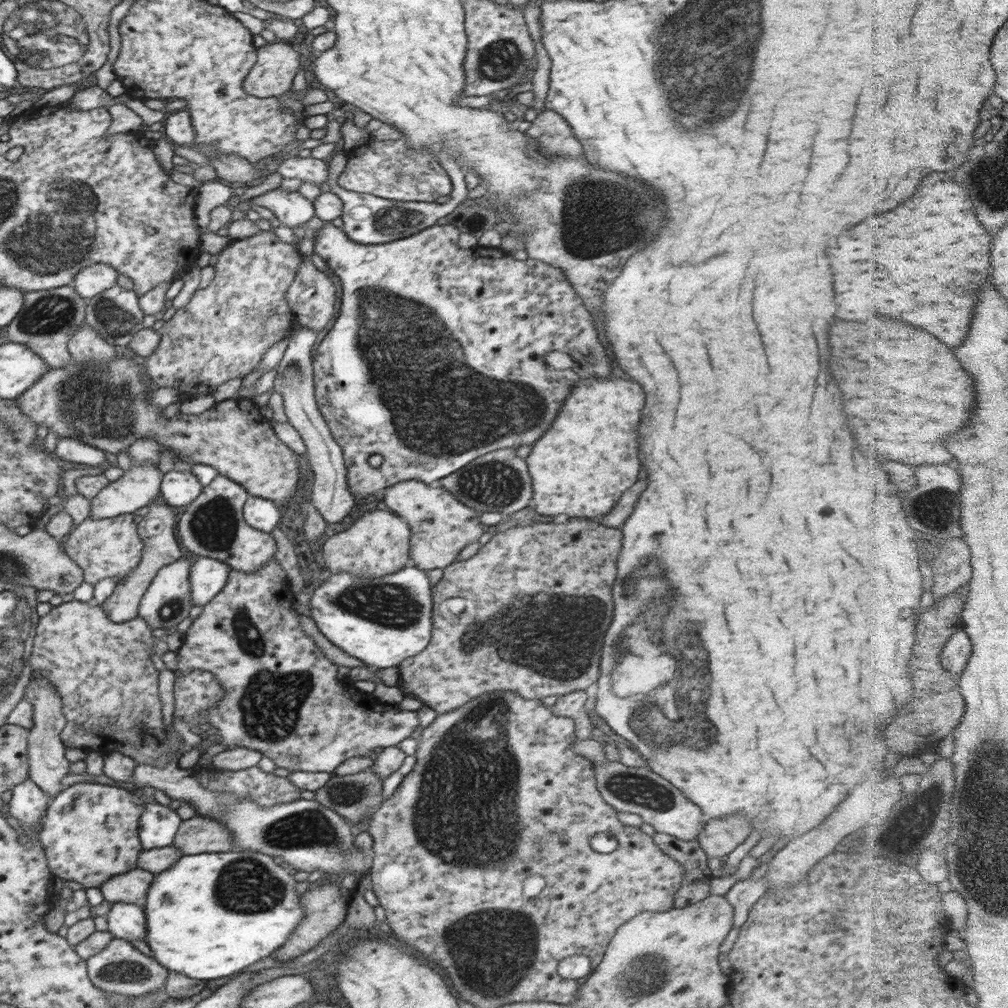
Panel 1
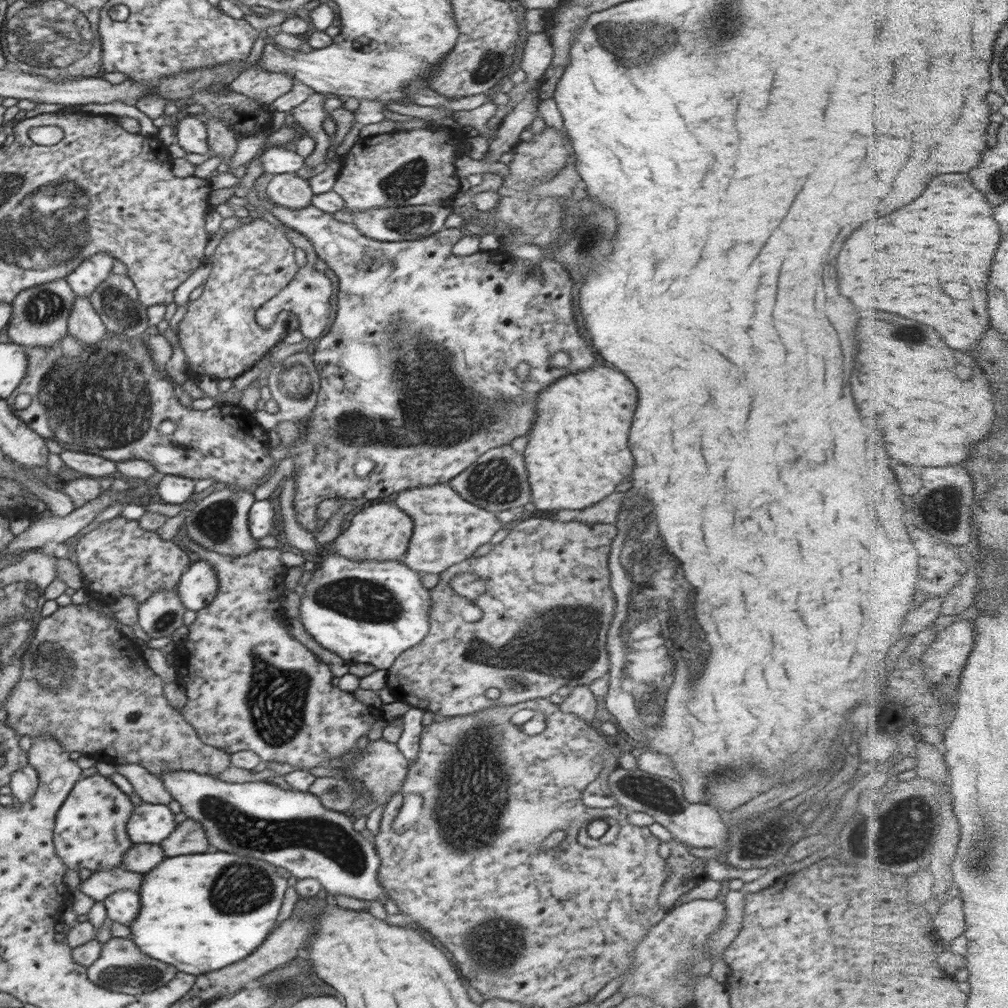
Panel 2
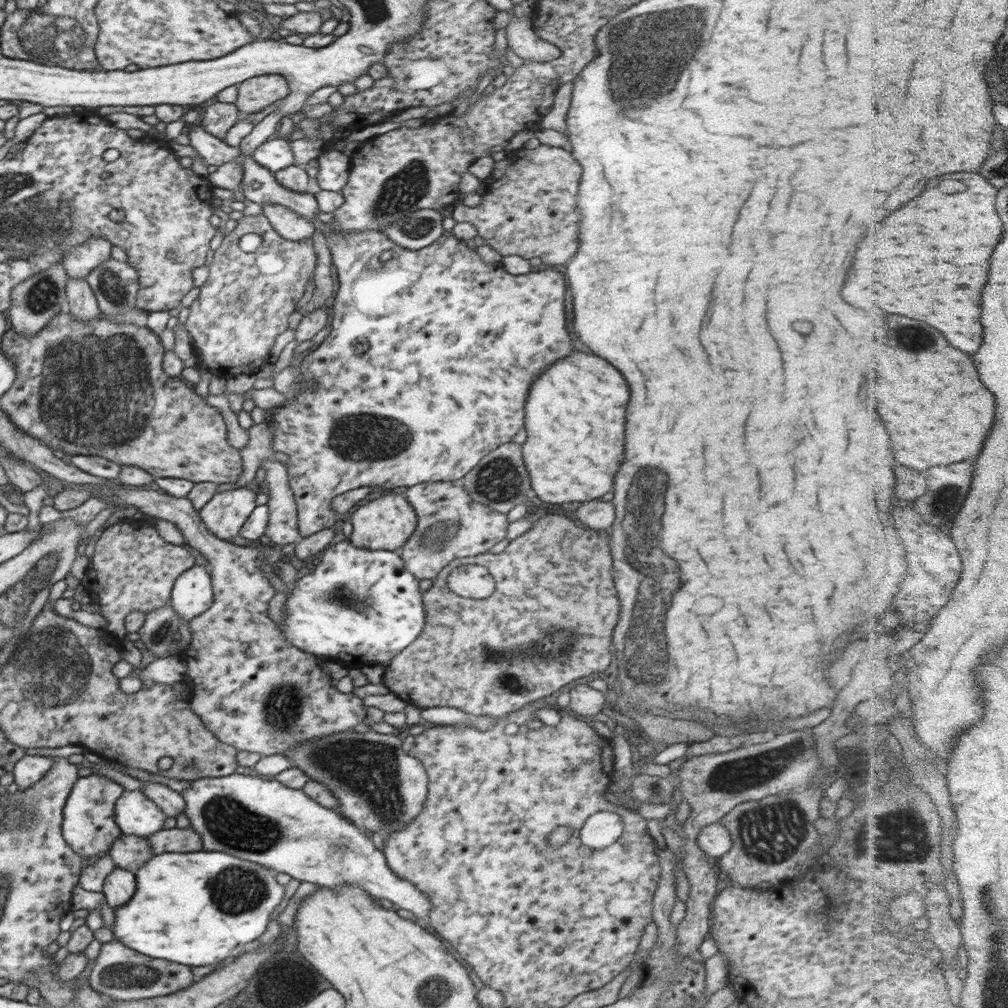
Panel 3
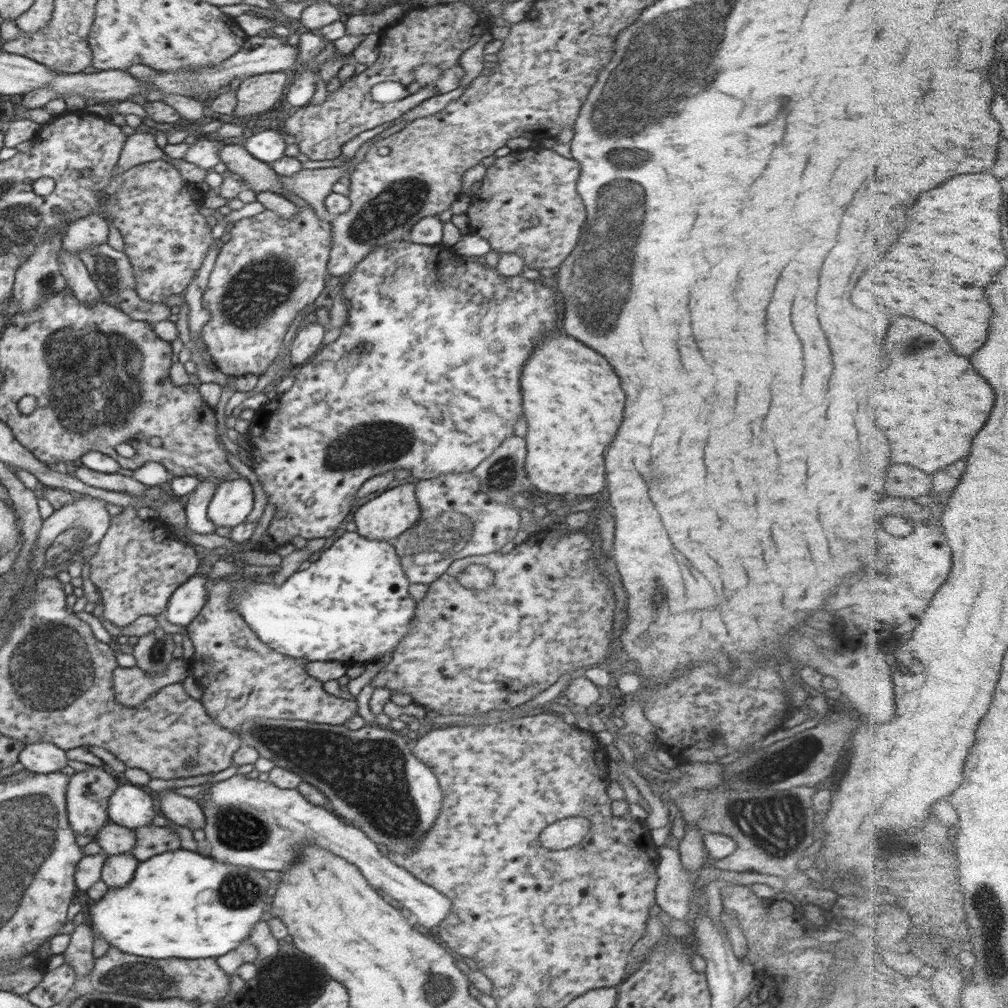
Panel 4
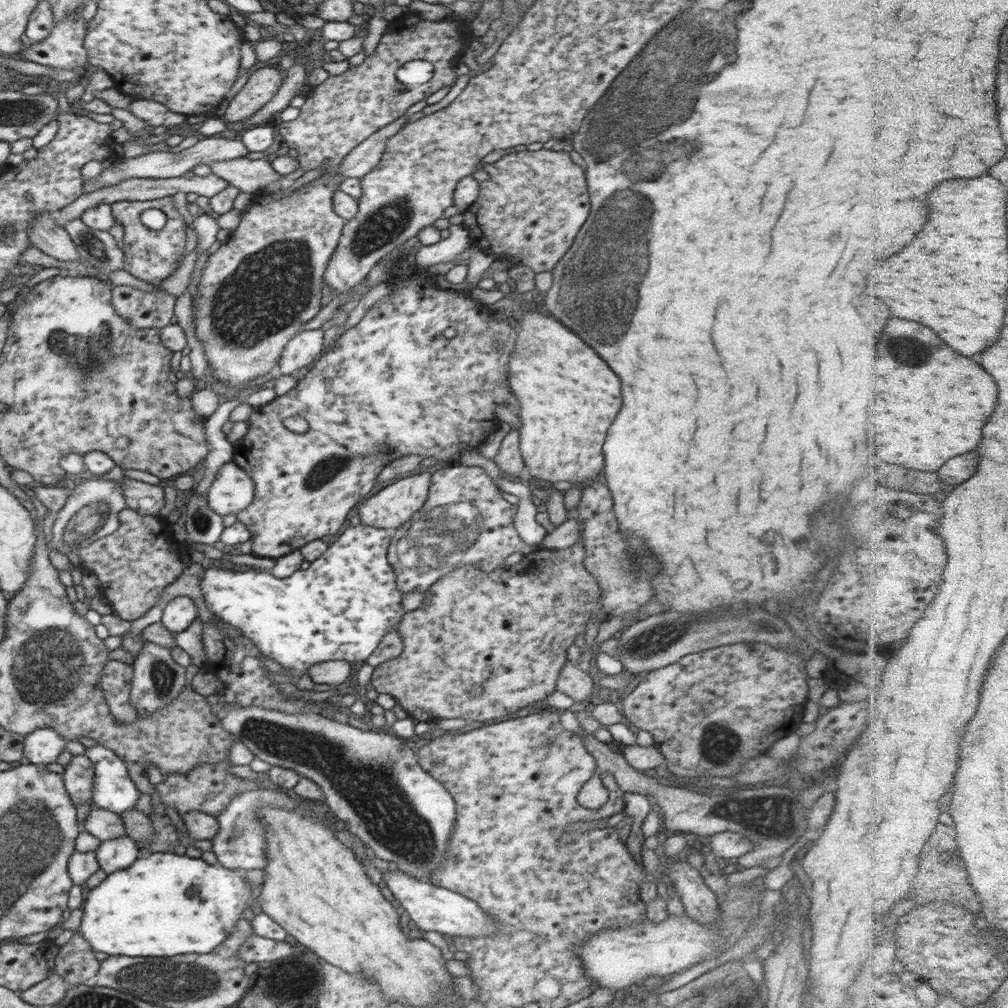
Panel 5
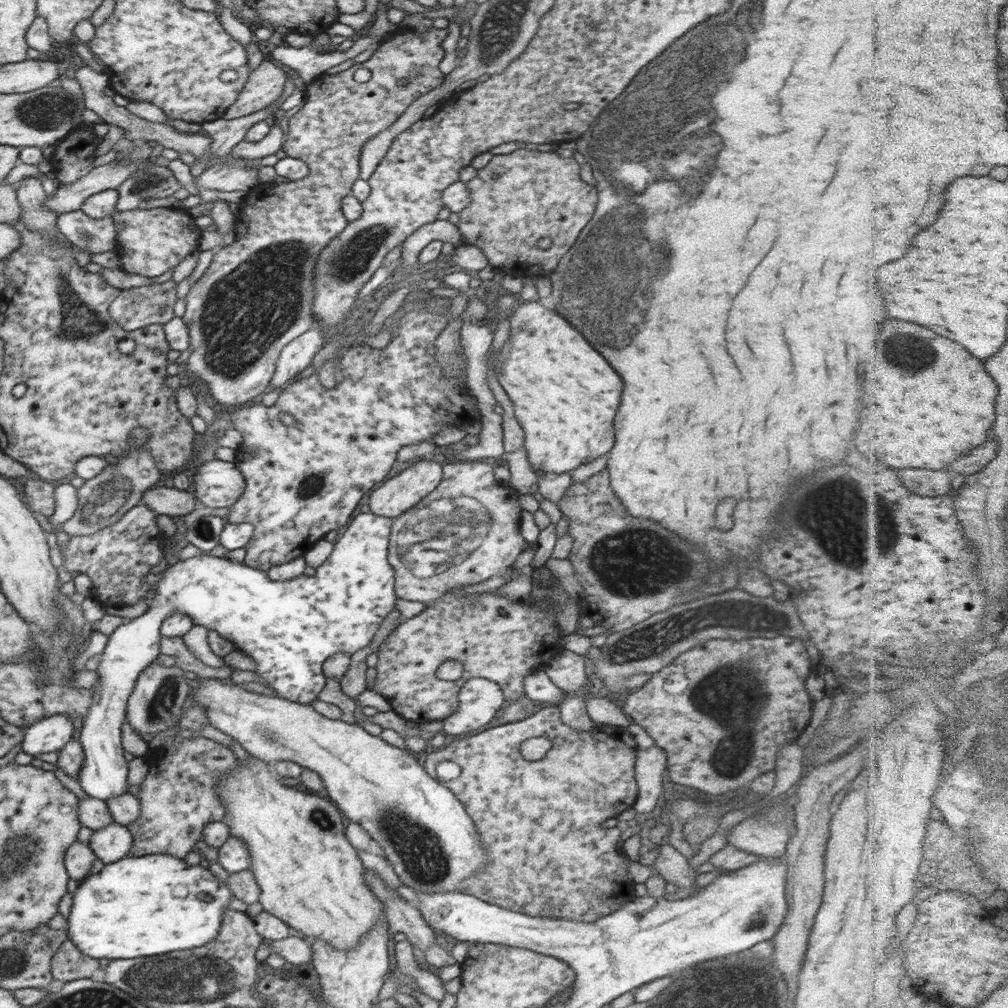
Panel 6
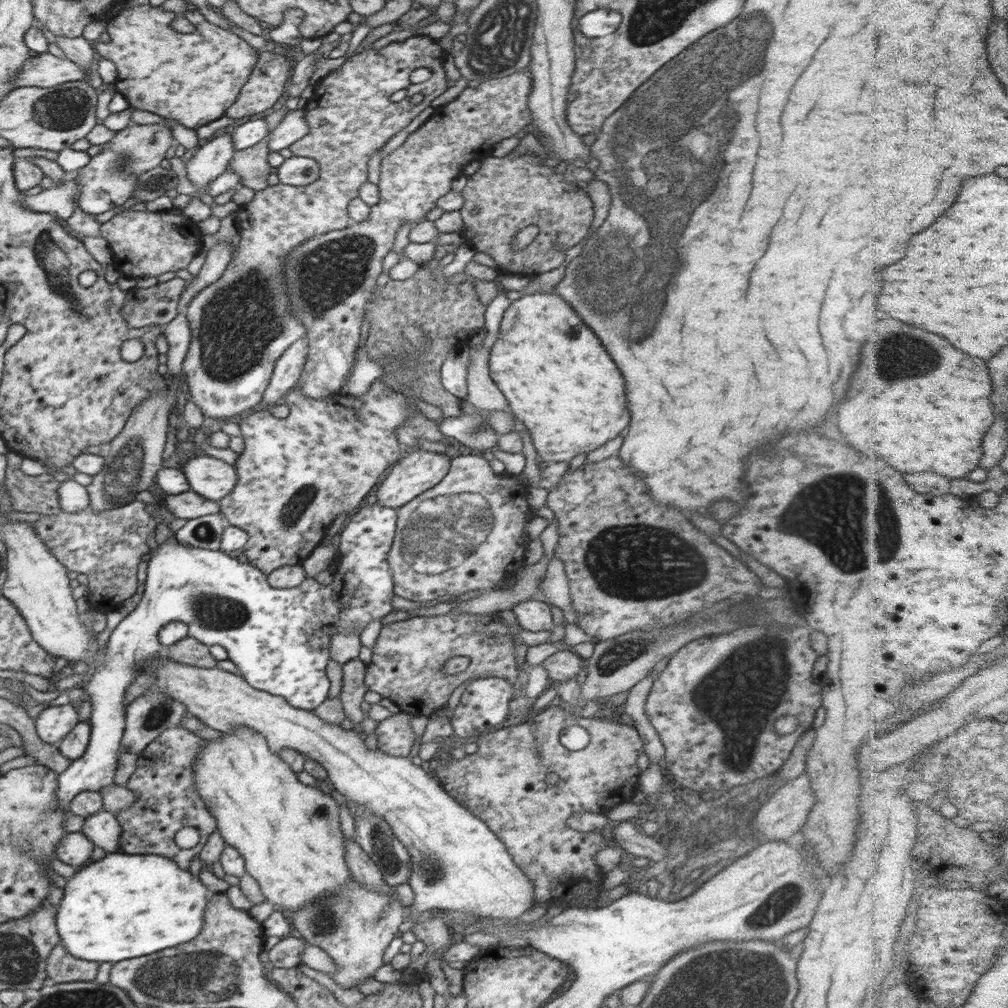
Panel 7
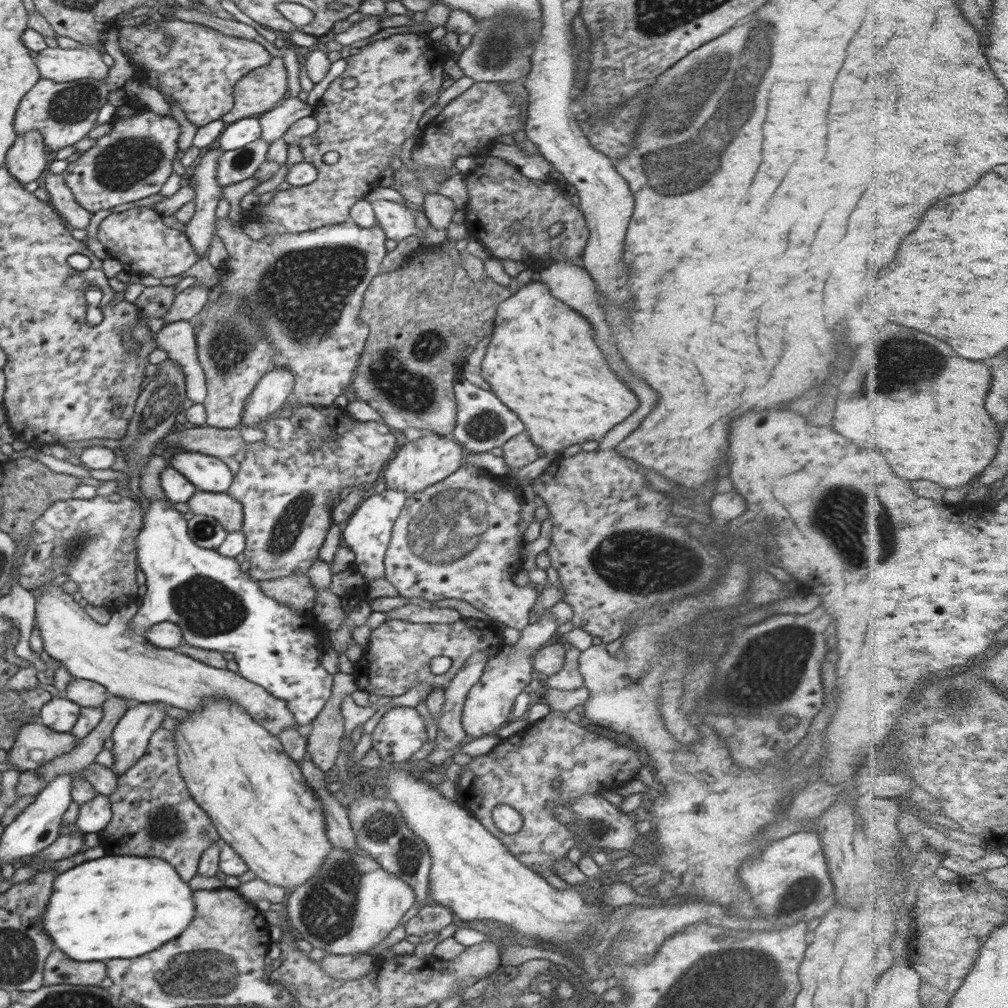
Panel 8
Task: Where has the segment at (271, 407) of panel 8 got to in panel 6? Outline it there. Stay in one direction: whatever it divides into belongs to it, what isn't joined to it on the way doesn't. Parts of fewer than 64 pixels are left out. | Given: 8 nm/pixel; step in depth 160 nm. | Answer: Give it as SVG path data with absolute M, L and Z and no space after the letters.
M318 329L297 336L281 350L269 389L283 390L292 379L310 366L316 353L325 346L327 336Z

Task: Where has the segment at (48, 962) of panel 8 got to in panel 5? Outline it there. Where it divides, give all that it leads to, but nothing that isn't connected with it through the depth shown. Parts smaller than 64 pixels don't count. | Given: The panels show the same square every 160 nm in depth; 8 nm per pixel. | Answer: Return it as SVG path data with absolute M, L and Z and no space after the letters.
M77 931L66 945L59 948L55 958L56 974L72 986L83 984L88 978L97 976L100 965L90 943Z

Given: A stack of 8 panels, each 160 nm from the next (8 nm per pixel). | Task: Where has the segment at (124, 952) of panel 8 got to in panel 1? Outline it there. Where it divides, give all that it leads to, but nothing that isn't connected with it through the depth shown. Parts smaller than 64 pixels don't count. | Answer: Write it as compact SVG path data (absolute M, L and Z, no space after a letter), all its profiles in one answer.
M246 849L244 852L203 853L182 856L172 868L154 878L146 902L148 934L145 941L155 959L169 971L209 981L232 976L276 952L301 924L305 908L297 893L298 882L293 871L276 864L274 858L263 852Z

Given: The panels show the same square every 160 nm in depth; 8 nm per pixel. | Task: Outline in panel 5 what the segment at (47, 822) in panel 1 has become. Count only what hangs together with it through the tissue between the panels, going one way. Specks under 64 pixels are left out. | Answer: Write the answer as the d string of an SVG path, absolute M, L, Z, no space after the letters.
M74 755L64 769L63 782L74 805L90 802L90 807L96 809L97 807L92 801L94 764L85 755Z

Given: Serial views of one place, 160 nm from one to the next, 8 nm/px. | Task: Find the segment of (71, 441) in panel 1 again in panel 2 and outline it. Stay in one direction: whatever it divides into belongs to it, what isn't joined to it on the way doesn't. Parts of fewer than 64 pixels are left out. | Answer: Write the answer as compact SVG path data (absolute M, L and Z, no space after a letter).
M63 449L59 456L66 466L88 477L100 479L117 472L117 462L103 456L66 449Z

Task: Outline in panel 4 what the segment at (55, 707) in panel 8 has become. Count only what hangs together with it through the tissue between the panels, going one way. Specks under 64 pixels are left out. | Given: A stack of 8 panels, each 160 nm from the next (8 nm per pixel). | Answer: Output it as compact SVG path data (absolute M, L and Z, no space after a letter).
M42 741L25 744L19 762L24 769L36 774L49 774L67 766L67 755L56 744Z

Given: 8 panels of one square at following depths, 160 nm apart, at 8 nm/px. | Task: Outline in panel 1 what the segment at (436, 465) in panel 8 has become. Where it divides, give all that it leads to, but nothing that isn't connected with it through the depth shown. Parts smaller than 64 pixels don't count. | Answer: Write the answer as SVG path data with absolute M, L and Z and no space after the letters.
M378 510L364 514L354 524L332 536L323 545L325 565L331 573L349 572L354 576L380 577L402 568L411 549L411 530L409 524L391 511Z

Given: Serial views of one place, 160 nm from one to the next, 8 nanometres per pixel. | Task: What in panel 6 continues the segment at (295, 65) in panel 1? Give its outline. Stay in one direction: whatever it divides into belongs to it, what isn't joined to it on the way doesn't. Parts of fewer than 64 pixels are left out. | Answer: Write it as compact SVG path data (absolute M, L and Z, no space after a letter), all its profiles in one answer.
M270 57L252 69L244 88L234 104L223 114L224 119L233 119L258 112L274 103L282 94L286 77L291 72Z

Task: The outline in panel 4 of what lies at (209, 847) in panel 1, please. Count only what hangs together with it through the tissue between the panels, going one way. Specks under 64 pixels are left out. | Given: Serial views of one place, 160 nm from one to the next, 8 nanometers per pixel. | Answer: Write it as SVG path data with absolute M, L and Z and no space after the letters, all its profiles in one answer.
M151 823L134 829L134 832L136 845L131 854L138 863L180 848L180 837L169 827L158 827Z

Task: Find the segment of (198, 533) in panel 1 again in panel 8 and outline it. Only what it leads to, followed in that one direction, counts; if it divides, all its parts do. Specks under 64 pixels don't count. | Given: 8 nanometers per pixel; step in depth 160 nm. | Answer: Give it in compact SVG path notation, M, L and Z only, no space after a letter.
M201 452L169 453L169 464L183 474L198 491L226 493L233 474L222 458Z

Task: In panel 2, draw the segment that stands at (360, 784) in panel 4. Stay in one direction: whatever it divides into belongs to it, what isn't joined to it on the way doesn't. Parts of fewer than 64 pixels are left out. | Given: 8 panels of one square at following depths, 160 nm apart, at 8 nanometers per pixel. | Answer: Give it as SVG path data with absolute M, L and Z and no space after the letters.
M381 738L380 740L376 740L375 742L368 742L368 746L362 751L361 754L355 754L355 748L356 746L354 745L352 750L349 750L349 752L344 753L344 755L342 755L342 757L338 757L336 759L334 759L334 764L332 763L331 765L334 766L334 770L337 771L337 773L334 776L340 776L343 779L348 779L348 778L344 778L343 775L352 775L354 776L354 778L358 778L358 780L361 780L362 783L364 784L364 786L367 788L367 791L371 794L372 797L372 802L370 802L368 805L364 805L364 807L360 807L360 809L358 809L356 811L356 813L354 814L356 816L356 818L360 818L361 815L369 815L371 810L374 810L376 807L378 807L379 805L384 805L386 806L390 800L392 800L393 796L395 794L398 794L398 792L400 792L400 790L402 790L402 784L405 783L405 778L407 777L408 774L408 769L410 767L410 762L408 762L406 760L406 758L403 756L402 752L400 752L400 750L397 747L397 744L391 744L390 742L386 742L386 740L384 740L383 738Z

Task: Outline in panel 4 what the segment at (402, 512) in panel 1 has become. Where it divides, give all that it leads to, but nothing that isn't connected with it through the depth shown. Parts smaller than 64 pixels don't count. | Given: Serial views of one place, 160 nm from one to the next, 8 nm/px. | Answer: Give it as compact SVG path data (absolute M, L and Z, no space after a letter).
M471 472L450 473L444 476L436 476L428 480L416 481L415 493L421 510L421 520L413 524L404 534L392 540L394 548L397 549L398 556L401 557L401 565L405 575L411 583L430 584L447 571L447 568L455 560L468 558L468 565L482 564L486 560L486 555L500 552L502 546L519 532L521 522L518 509L512 505L500 504L497 500L492 500L488 494L484 496L484 512L482 516L490 516L488 524L474 522L474 518L458 512L458 508L446 510L446 504L450 506L448 494L450 492L460 492L464 486L470 484L472 480Z

